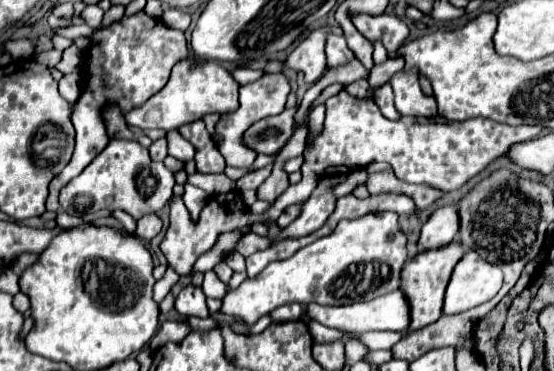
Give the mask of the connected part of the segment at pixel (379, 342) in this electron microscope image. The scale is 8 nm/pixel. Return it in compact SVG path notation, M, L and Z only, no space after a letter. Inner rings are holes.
M362 332L352 336L362 340L362 344L366 344L368 350L390 350L402 338L396 332Z

